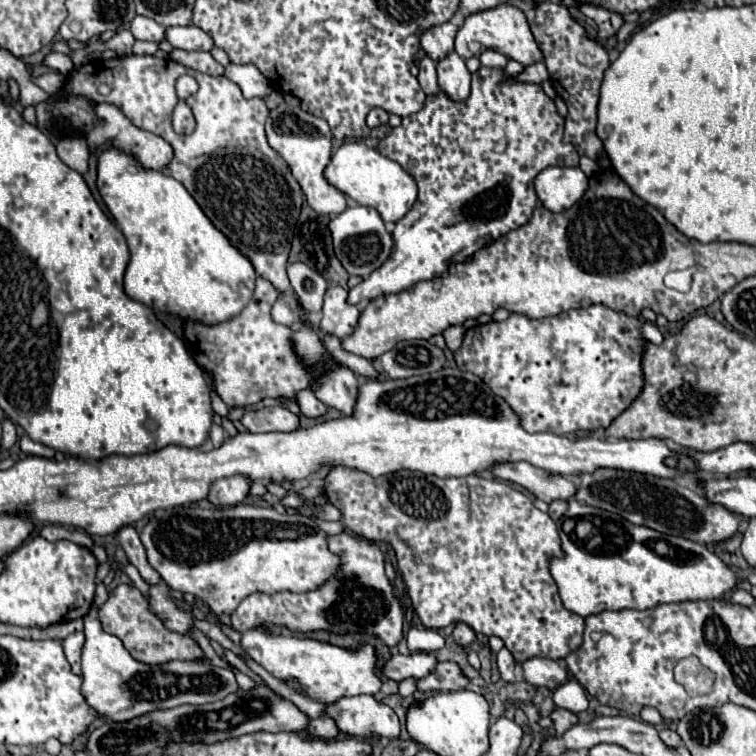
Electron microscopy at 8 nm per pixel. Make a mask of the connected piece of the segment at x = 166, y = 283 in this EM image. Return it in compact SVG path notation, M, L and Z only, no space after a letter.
M119 148L101 150L97 156L97 190L123 232L131 260L125 270L125 294L155 312L171 312L201 324L221 324L237 316L253 298L255 270L251 262L209 222L181 182L163 172L143 168L135 156Z

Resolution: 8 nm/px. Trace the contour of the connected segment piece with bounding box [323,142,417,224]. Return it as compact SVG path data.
M363 142L341 144L337 152L333 152L323 176L331 186L335 186L357 204L377 208L385 224L395 224L397 220L401 220L417 200L415 180L397 162L385 158L375 148L367 148Z

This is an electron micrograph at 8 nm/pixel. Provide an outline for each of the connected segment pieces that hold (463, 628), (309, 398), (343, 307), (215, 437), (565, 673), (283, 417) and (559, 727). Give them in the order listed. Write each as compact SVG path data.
M457 622L457 624L455 624L455 628L453 628L453 638L455 638L455 642L461 644L461 646L469 646L471 642L477 640L475 630L469 628L469 624L465 624L465 622Z
M301 390L301 392L297 392L295 400L297 400L301 412L303 412L305 416L309 416L309 418L317 418L317 416L323 416L323 414L327 412L327 406L325 406L321 400L317 400L311 390Z
M337 284L327 288L321 314L323 318L317 326L321 336L331 334L337 338L345 338L355 330L359 320L359 308L347 302L347 290Z
M213 424L211 430L209 430L209 444L211 444L211 446L207 446L207 448L217 448L217 446L223 444L223 440L225 440L225 430L223 430L223 426Z
M531 658L525 660L521 666L523 666L525 680L533 686L547 686L553 690L571 678L569 670L561 662L549 658Z
M283 406L251 410L241 418L249 432L291 432L299 428L299 416Z
M555 708L553 714L551 714L551 718L553 718L553 728L555 728L555 732L559 732L559 734L563 734L563 732L565 732L567 728L571 728L573 724L577 724L577 716L575 716L573 712L561 710L561 708Z

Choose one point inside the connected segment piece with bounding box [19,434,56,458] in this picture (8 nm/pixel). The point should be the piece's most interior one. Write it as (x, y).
(28, 446)

